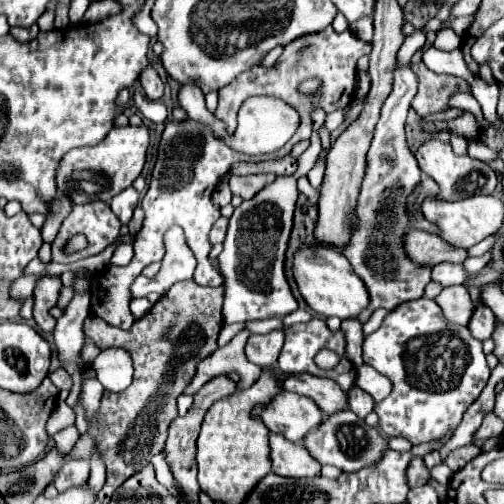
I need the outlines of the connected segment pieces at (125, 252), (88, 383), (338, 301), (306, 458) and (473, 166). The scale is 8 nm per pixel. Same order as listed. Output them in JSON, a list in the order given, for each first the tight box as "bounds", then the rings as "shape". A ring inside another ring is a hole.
[{"bounds":[111,245,133,265],"shape":[[[117,245],[111,257],[111,265],[127,265],[133,257],[133,247],[131,245]]]},{"bounds":[83,379,103,419],"shape":[[[83,379],[83,405],[87,409],[87,419],[91,419],[95,415],[95,411],[99,409],[99,399],[103,395],[103,385],[97,379]]]},{"bounds":[293,245,369,319],"shape":[[[327,245],[301,247],[293,257],[293,279],[305,303],[321,317],[355,319],[369,303],[369,295],[363,281],[355,275],[351,263],[341,255],[337,247],[327,247]]]},{"bounds":[269,435,321,477],"shape":[[[269,435],[269,447],[271,447],[271,463],[273,473],[281,477],[311,477],[319,475],[321,465],[305,451],[301,443],[291,443],[283,439],[283,435]]]},{"bounds":[415,139,497,201],"shape":[[[429,139],[425,141],[417,151],[415,151],[415,159],[419,163],[419,169],[429,175],[431,179],[435,179],[435,183],[439,185],[439,199],[443,201],[459,201],[459,199],[467,199],[473,197],[475,193],[483,193],[489,195],[495,191],[497,185],[497,175],[493,171],[493,167],[489,167],[487,163],[475,161],[471,157],[459,157],[453,153],[449,143],[441,143],[437,139]]]}]

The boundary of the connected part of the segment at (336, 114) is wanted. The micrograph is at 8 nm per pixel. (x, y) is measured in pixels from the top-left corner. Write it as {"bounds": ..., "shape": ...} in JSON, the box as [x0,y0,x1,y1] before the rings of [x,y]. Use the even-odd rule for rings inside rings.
{"bounds":[325,105,349,131],"shape":[[[349,105],[347,107],[339,107],[337,111],[333,111],[333,113],[329,113],[327,115],[327,119],[325,119],[325,127],[329,129],[329,131],[335,131],[341,123],[343,123],[343,119],[345,119],[345,113],[349,111]]]}

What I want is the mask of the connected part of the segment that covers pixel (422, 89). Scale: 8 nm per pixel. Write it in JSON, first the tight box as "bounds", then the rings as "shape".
{"bounds":[411,61,469,117],"shape":[[[413,61],[411,71],[417,75],[419,81],[419,91],[413,99],[413,109],[419,117],[445,111],[451,93],[469,91],[469,85],[463,79],[457,79],[453,75],[435,75],[422,61]]]}

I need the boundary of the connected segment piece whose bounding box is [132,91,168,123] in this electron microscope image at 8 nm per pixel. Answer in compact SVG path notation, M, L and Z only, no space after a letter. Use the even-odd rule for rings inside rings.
M138 91L133 92L132 101L143 116L148 120L154 123L165 123L168 111L162 102L151 101Z

